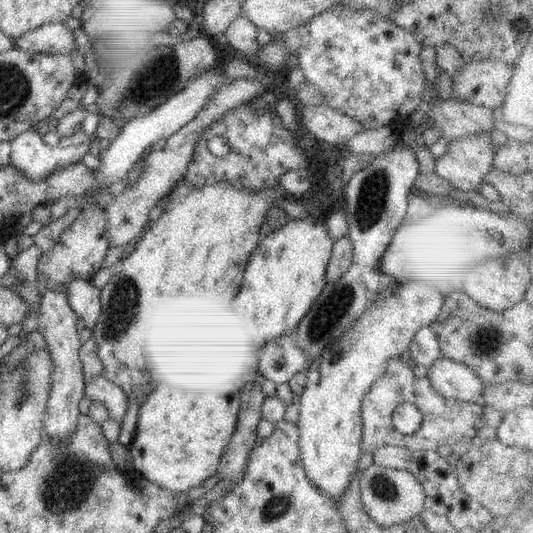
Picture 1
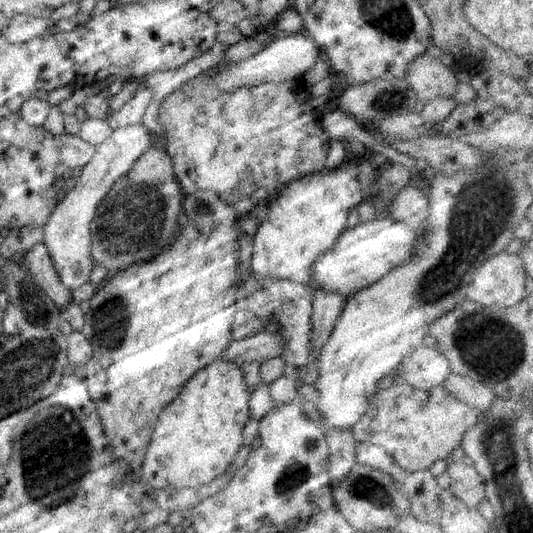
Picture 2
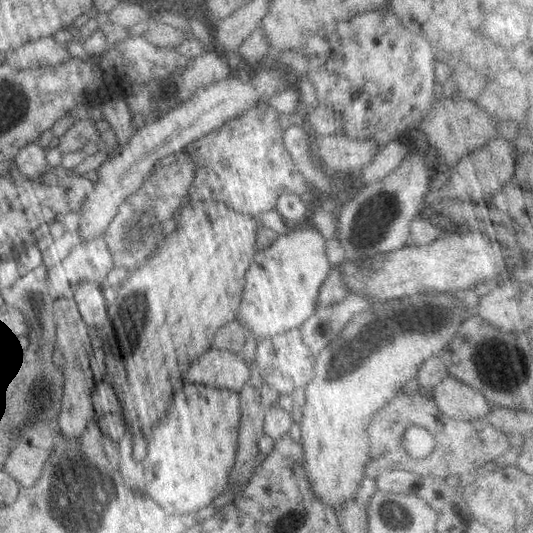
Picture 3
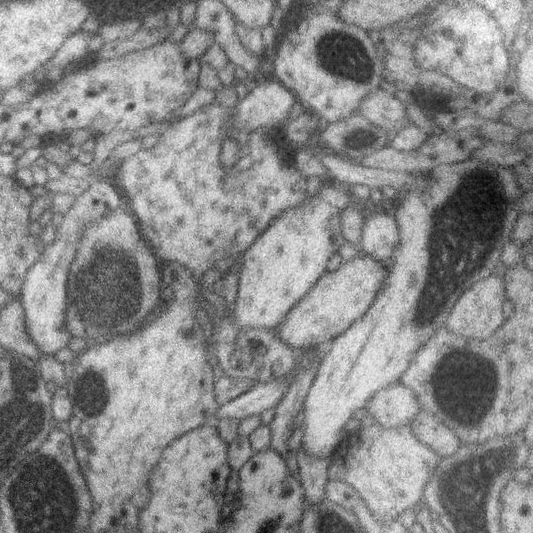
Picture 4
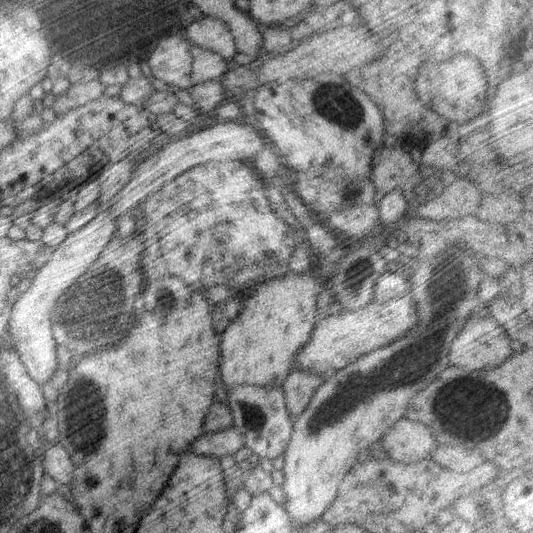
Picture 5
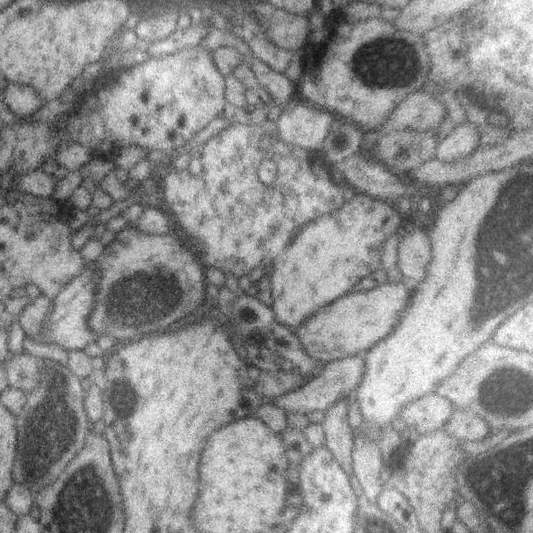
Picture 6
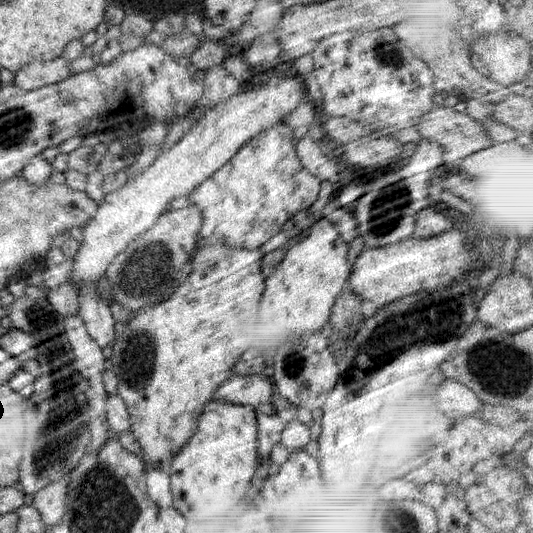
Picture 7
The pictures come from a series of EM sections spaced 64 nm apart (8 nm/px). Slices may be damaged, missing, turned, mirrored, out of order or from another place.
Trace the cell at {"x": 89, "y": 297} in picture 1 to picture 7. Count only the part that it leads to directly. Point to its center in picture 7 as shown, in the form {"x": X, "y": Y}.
{"x": 220, "y": 135}

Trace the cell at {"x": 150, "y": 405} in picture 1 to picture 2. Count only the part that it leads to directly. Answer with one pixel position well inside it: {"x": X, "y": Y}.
{"x": 196, "y": 438}

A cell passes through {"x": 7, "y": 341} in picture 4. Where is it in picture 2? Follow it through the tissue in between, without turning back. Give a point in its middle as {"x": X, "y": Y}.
{"x": 38, "y": 257}

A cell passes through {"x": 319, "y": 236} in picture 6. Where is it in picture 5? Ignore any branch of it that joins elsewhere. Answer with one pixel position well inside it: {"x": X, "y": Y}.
{"x": 259, "y": 351}

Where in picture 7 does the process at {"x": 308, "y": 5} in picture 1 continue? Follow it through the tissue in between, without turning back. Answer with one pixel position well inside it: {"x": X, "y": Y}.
{"x": 303, "y": 27}

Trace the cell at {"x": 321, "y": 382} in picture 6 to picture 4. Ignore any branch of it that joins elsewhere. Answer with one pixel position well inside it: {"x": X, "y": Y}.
{"x": 263, "y": 397}

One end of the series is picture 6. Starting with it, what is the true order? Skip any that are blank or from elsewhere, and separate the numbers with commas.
6, 4, 2, 5, 7, 3, 1

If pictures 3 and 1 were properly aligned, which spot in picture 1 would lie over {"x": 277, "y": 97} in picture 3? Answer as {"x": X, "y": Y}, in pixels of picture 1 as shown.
{"x": 269, "y": 77}

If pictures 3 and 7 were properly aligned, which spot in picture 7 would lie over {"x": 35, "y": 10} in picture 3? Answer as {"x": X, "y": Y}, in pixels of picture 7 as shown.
{"x": 47, "y": 29}

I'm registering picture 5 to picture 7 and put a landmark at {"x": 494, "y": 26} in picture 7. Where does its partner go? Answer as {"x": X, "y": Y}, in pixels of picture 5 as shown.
{"x": 446, "y": 58}

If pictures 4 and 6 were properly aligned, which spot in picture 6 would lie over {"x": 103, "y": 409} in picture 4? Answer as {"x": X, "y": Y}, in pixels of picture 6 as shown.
{"x": 139, "y": 407}

